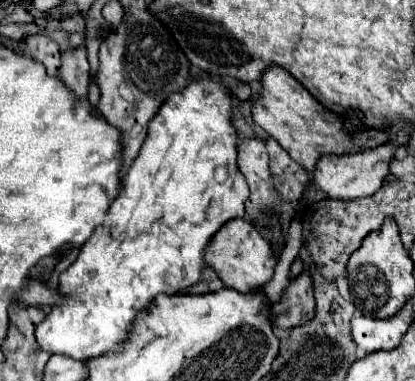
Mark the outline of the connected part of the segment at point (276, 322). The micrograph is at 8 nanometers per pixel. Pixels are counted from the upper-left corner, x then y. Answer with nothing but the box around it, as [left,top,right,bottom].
[271,273,315,329]

